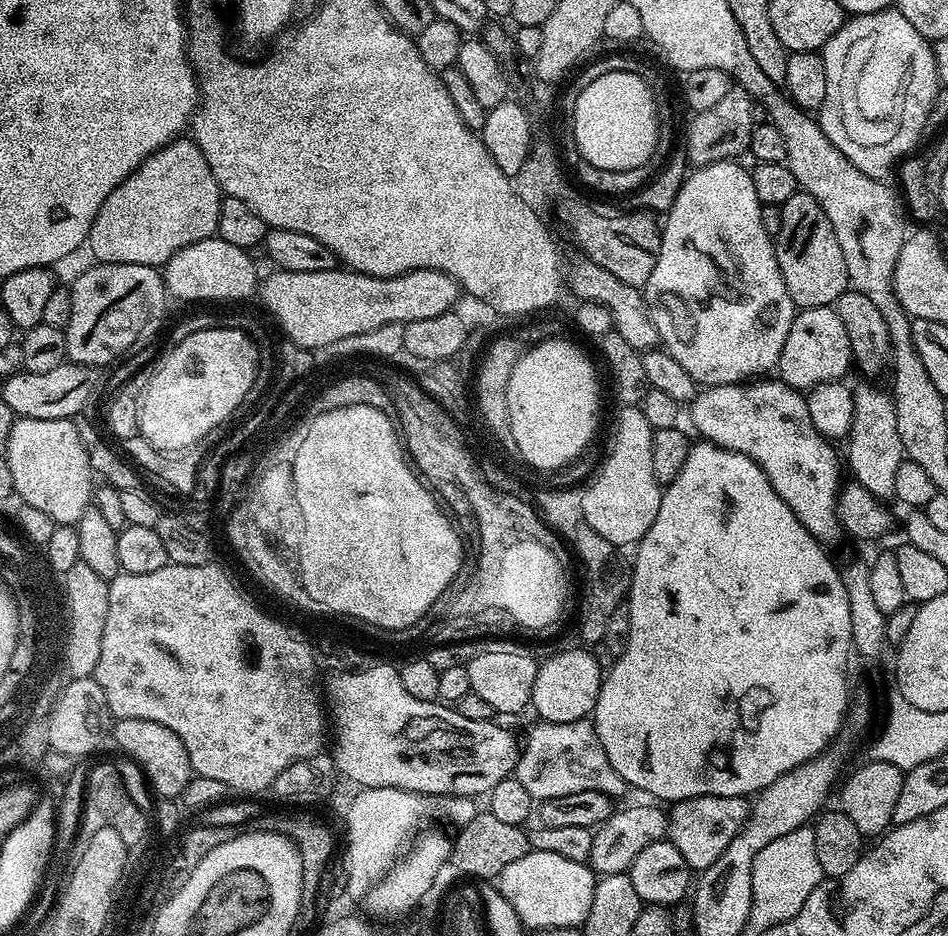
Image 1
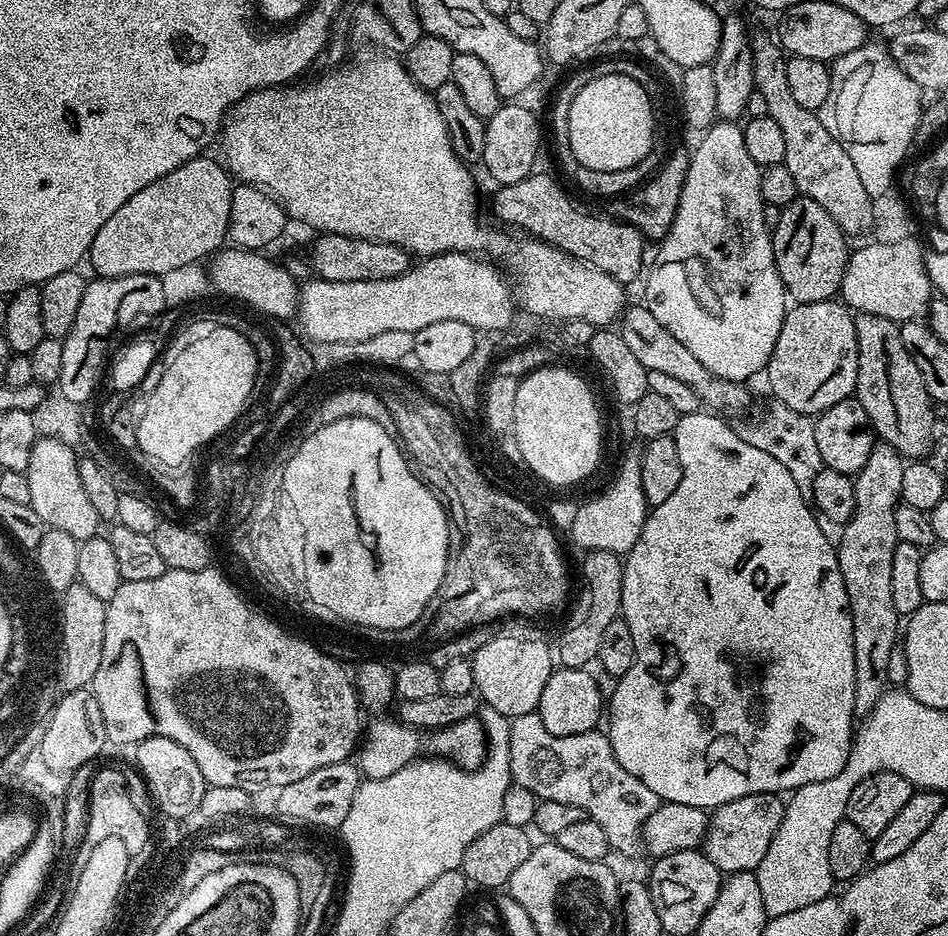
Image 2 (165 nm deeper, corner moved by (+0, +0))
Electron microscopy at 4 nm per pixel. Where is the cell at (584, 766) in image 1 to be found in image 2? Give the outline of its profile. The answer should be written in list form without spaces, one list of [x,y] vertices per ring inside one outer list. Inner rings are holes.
[[[539,711],[511,717],[510,770],[513,781],[518,786],[526,786],[526,790],[536,795],[537,801],[562,802],[581,808],[587,819],[598,822],[598,826],[606,830],[609,845],[615,851],[617,848],[624,856],[632,856],[636,851],[641,851],[642,829],[646,818],[650,818],[650,814],[662,803],[660,797],[654,794],[654,790],[646,786],[646,782],[634,778],[634,774],[630,774],[621,766],[603,731],[593,730],[569,736],[550,734],[550,730],[542,726]]]

